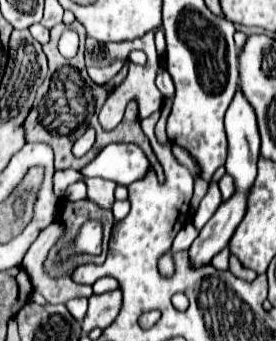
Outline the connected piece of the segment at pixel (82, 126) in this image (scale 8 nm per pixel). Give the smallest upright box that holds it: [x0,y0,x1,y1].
[27,24,163,182]

